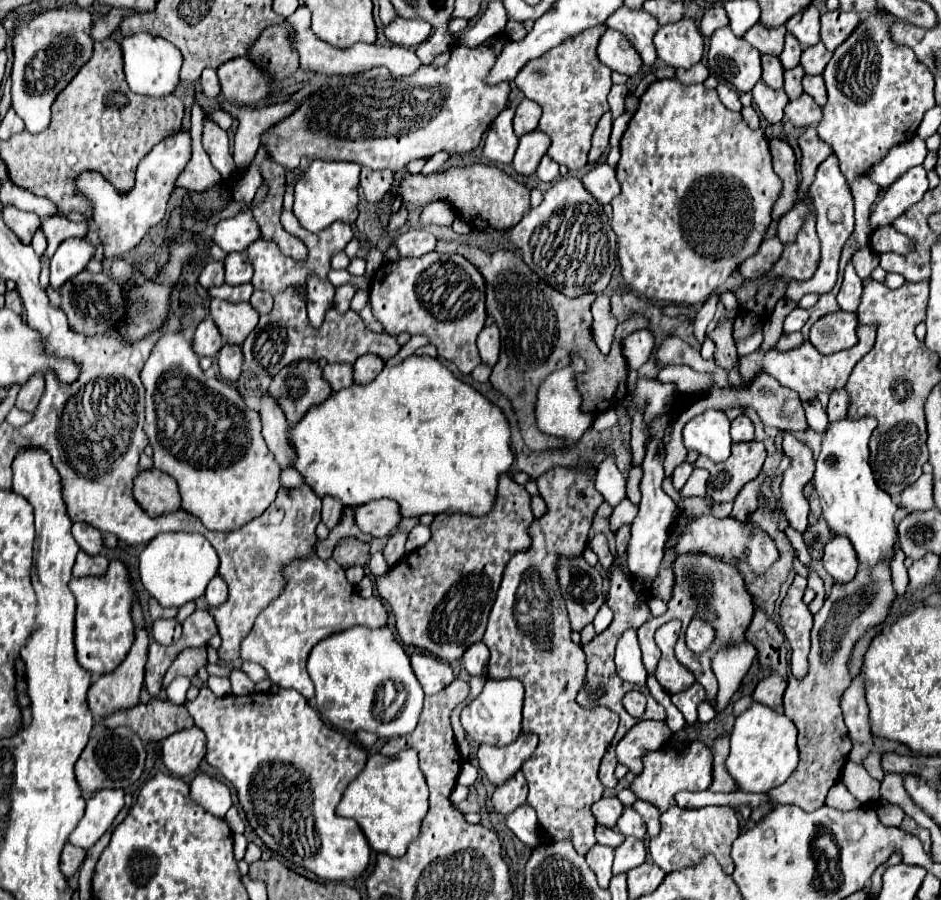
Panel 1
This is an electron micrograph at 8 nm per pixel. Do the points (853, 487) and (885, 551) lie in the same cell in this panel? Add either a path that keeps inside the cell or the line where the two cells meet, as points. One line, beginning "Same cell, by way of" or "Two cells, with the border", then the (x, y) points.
Same cell, by way of (850, 500)

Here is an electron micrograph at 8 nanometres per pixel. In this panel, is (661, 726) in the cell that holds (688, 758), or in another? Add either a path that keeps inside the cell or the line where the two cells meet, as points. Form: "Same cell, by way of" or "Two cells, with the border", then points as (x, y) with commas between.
Two cells, with the border (636, 778), (639, 775), (641, 775), (644, 769), (644, 765), (642, 762), (644, 750), (656, 749), (662, 746), (662, 744), (670, 742)

